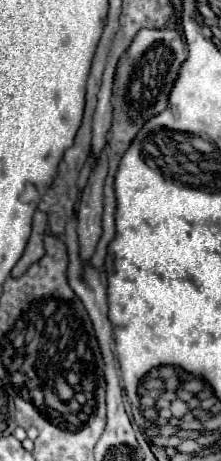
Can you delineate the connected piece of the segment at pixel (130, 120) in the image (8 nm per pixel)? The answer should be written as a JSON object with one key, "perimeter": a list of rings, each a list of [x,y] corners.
{"perimeter":[[[143,28],[137,32],[137,36],[133,38],[131,46],[127,48],[127,52],[119,58],[117,64],[117,72],[115,72],[115,84],[113,84],[113,128],[111,128],[111,140],[109,140],[109,174],[105,180],[105,196],[103,196],[103,204],[105,204],[105,212],[103,212],[103,234],[101,240],[97,244],[97,252],[91,258],[91,264],[95,268],[103,268],[105,264],[105,256],[107,256],[107,246],[115,236],[115,172],[117,172],[117,164],[123,158],[123,154],[127,152],[127,148],[131,146],[133,138],[137,136],[137,132],[143,128],[143,124],[151,118],[155,118],[157,114],[161,114],[167,106],[169,106],[169,94],[179,78],[179,68],[181,64],[187,60],[187,44],[183,42],[181,34],[173,28],[165,28],[165,30],[151,30],[151,28]]]}

